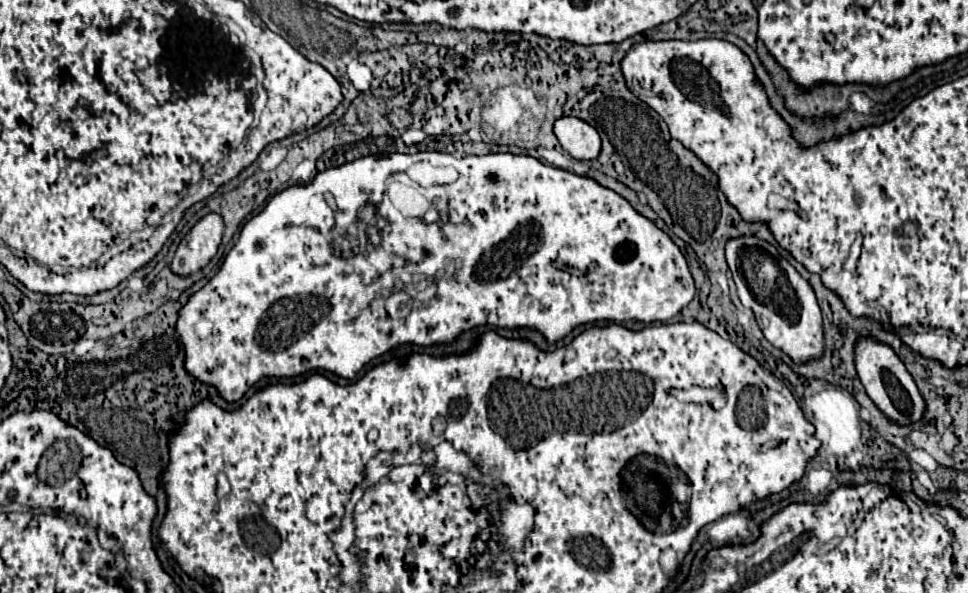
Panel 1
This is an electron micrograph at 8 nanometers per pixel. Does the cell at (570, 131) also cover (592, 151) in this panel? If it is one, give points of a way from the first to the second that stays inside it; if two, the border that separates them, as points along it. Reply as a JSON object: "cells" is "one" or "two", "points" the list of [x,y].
{"cells":"one","points":[[579,145]]}

